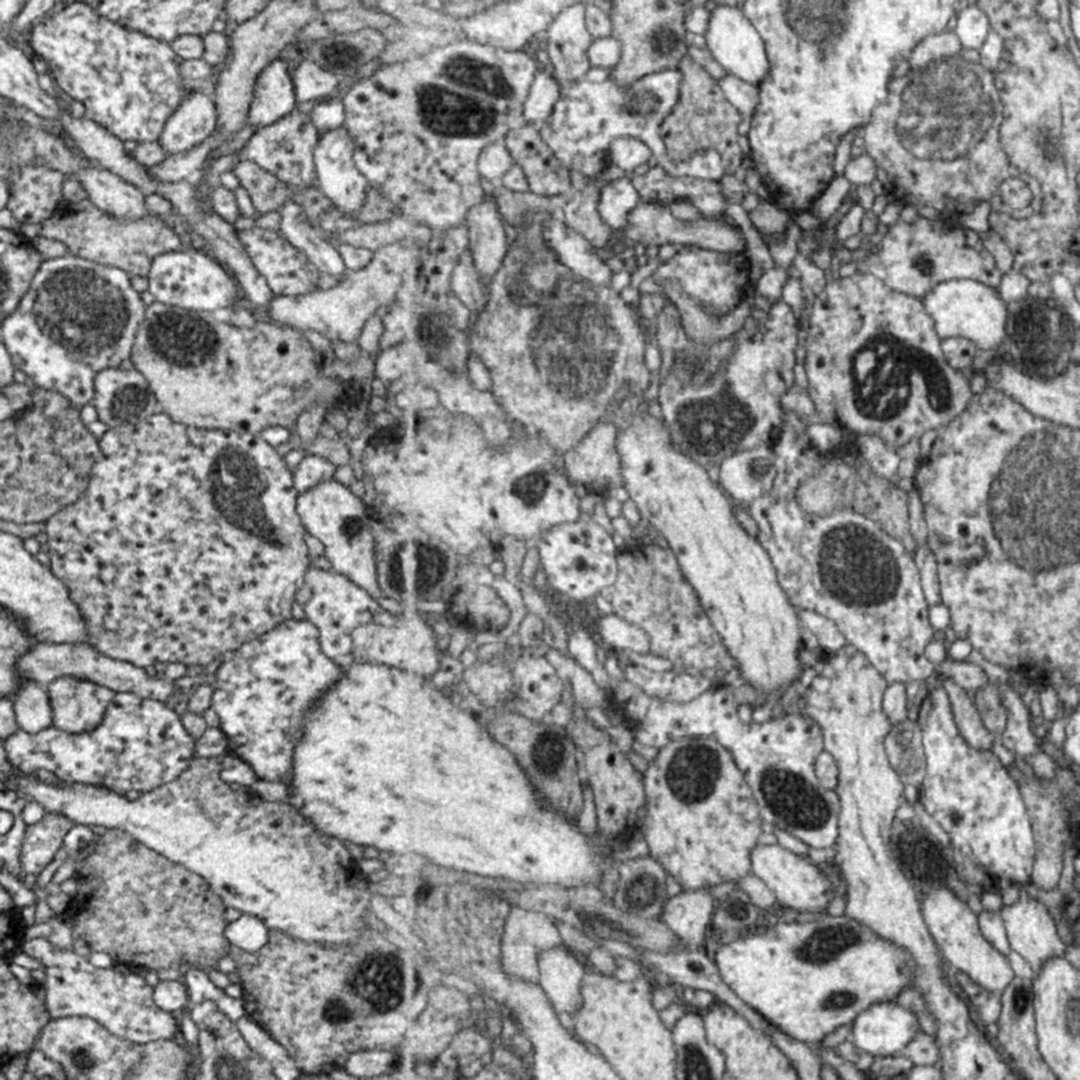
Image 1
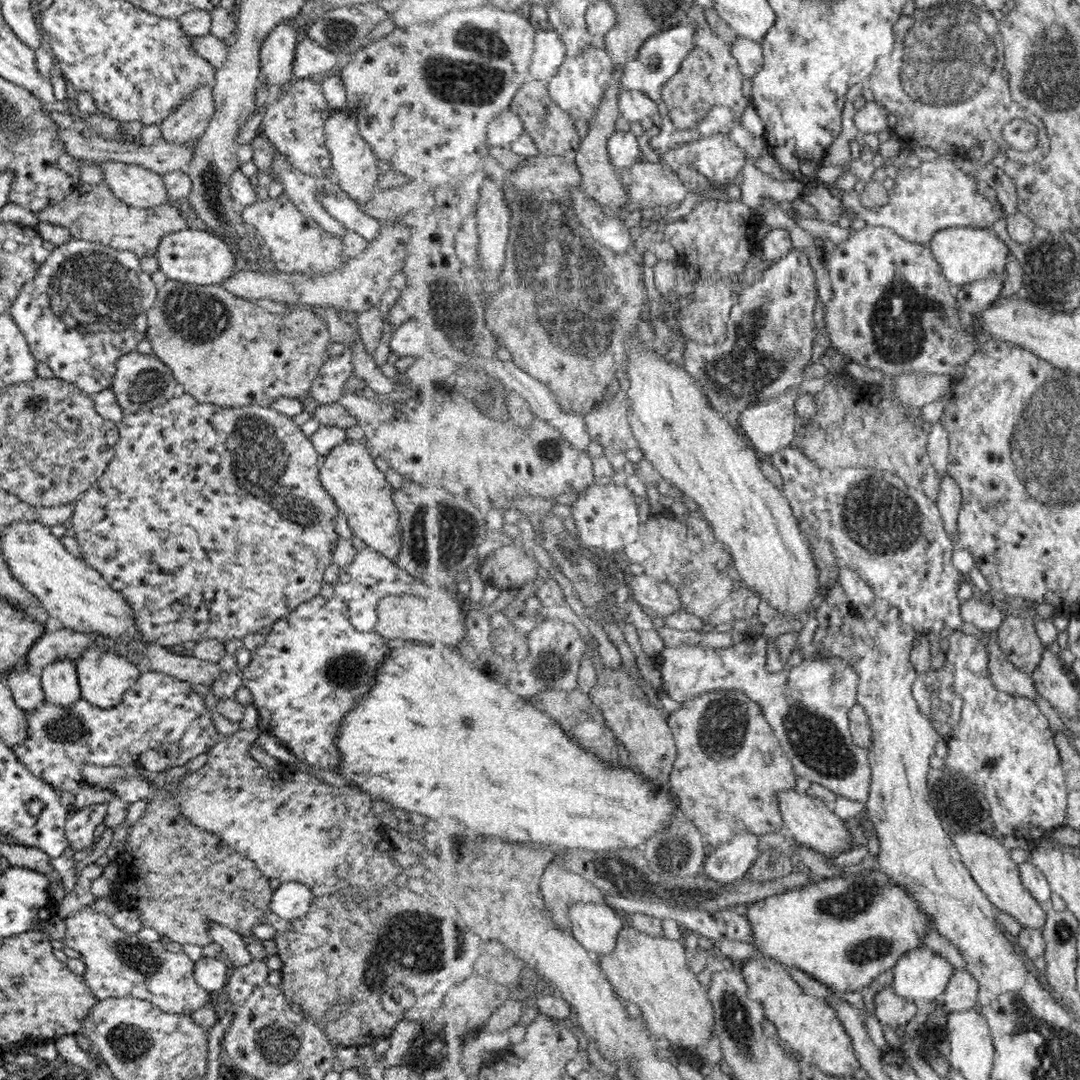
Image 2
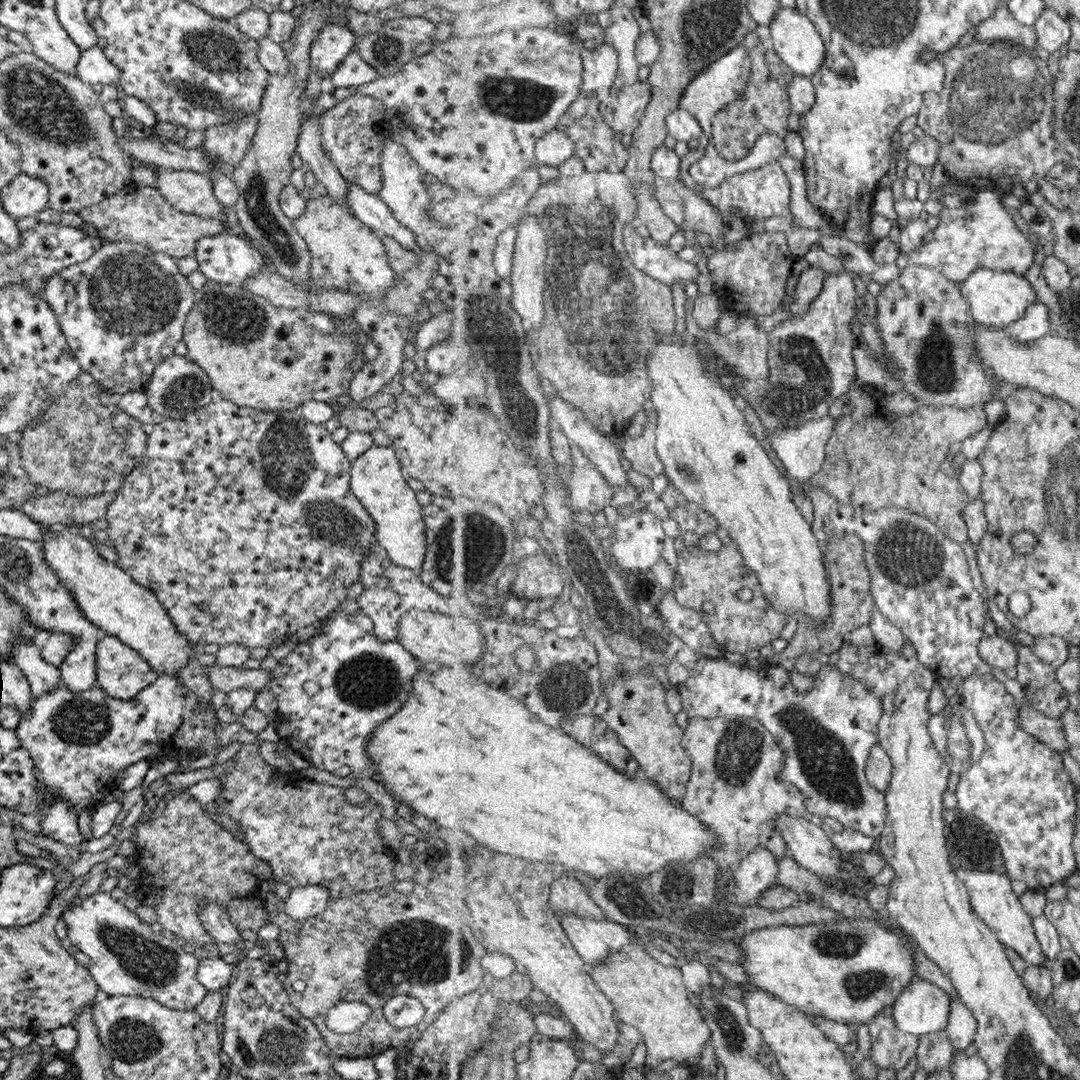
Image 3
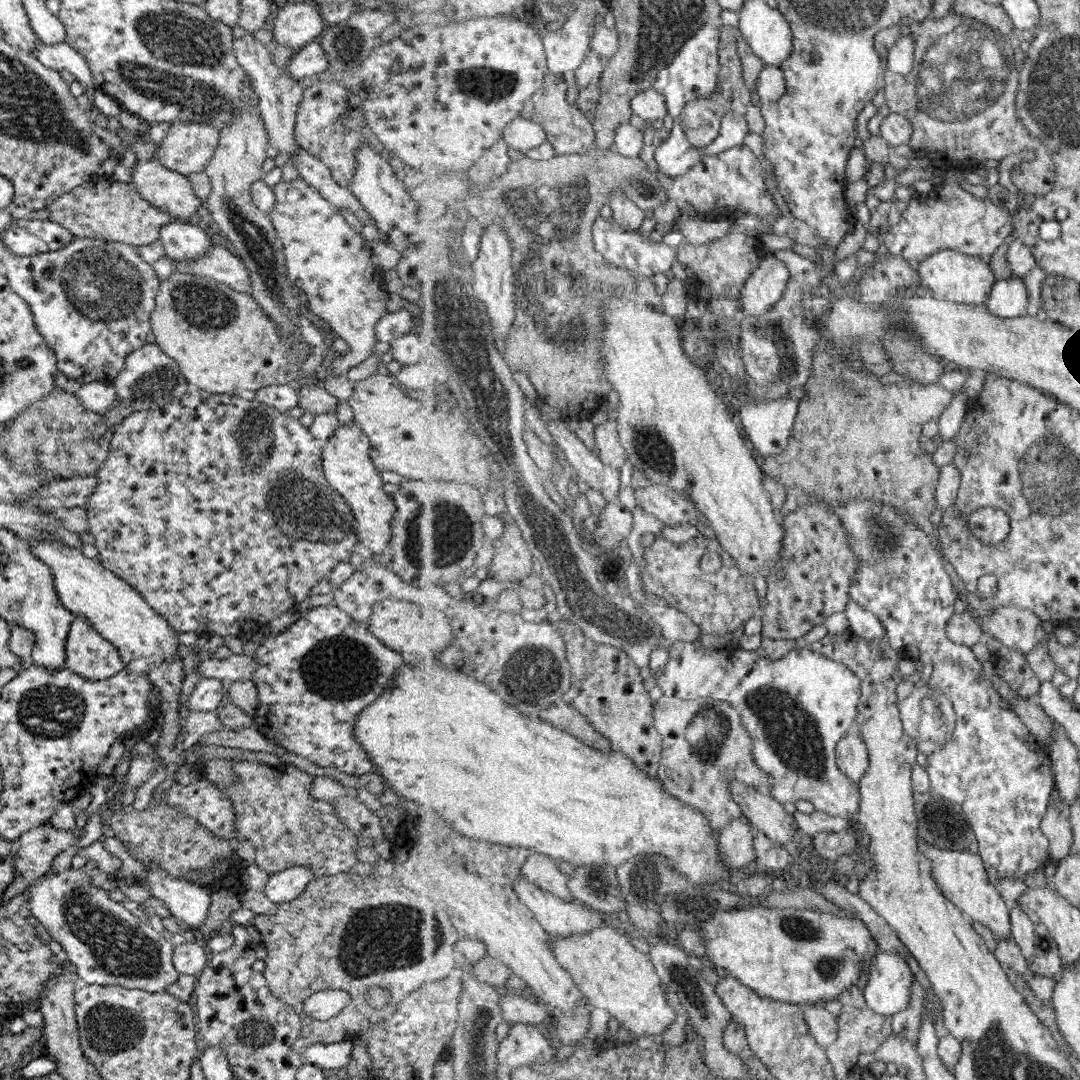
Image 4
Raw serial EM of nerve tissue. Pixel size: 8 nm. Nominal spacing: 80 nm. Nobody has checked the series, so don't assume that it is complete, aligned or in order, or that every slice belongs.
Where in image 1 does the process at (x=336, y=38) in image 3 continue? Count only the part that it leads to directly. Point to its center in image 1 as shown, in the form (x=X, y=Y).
(x=273, y=95)

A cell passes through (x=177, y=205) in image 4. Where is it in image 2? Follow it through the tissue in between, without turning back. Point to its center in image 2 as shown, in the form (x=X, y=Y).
(x=139, y=188)

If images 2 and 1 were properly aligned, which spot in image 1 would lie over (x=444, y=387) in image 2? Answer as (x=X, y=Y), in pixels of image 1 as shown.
(x=427, y=421)

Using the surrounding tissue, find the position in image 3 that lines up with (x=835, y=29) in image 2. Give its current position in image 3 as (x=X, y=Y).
(x=885, y=63)

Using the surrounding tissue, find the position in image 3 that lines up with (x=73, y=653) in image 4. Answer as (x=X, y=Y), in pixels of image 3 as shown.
(x=103, y=664)

